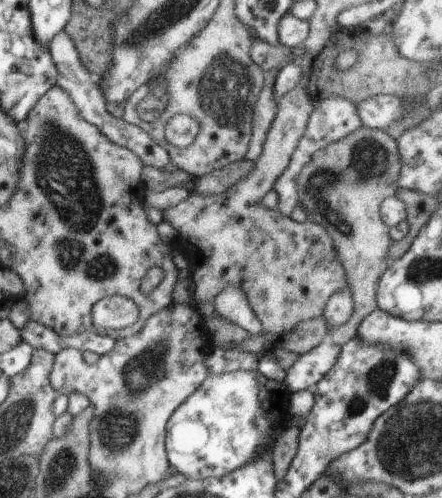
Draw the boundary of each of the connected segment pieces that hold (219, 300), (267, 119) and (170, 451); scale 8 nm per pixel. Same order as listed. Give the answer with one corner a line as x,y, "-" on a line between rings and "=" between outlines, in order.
224,286
224,290
216,296
214,308
216,312
226,318
228,322
232,320
232,324
240,326
249,335
263,334
262,326
254,314
254,310
250,308
250,302
244,294
244,290
240,290
238,286
=
271,68
263,77
263,88
259,92
258,102
254,106
254,122
252,122
252,138
244,160
254,163
262,154
262,148
267,138
268,130
276,118
279,99
274,96
274,78
278,68
=
257,370
209,375
206,381
174,410
167,423
165,448
171,468
188,480
201,481
206,478
222,478
242,466
248,466
260,456
266,456
272,463
274,446
268,444
268,440
272,438
270,432
286,426
292,417
289,410
292,393
284,382
269,380

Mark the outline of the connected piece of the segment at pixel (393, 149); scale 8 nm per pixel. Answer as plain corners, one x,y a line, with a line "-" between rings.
358,128
350,138
342,138
318,150
296,180
300,206
307,211
310,220
320,224
332,238
352,292
352,316
338,330
329,331
328,339
336,345
342,346
355,339
360,322
378,309
377,283
390,266
388,250
394,243
379,211
386,198
396,195
400,172
397,140
384,129

